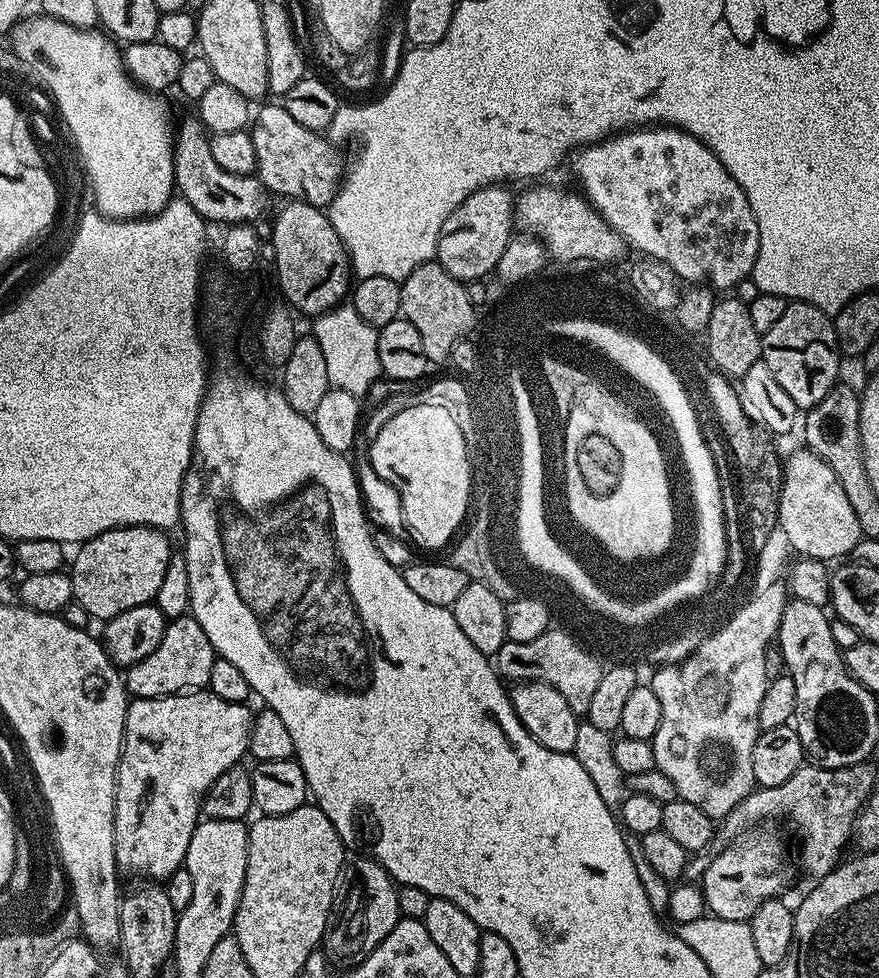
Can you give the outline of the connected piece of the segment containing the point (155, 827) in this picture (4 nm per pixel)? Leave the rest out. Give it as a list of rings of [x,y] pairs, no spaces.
[[[177,694],[158,700],[133,699],[128,706],[128,717],[124,723],[124,751],[120,754],[120,765],[114,782],[115,810],[113,813],[112,839],[115,849],[113,859],[113,885],[116,892],[117,913],[119,915],[128,912],[131,907],[146,899],[151,899],[158,893],[168,893],[173,884],[181,879],[184,864],[188,860],[188,851],[192,849],[194,838],[198,830],[204,825],[206,817],[210,812],[212,795],[218,786],[225,770],[234,762],[243,758],[250,748],[250,724],[246,719],[240,717],[241,705],[224,701],[218,696],[211,694]]]

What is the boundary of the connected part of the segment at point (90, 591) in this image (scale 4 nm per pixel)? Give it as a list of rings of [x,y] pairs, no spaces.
[[[137,526],[117,528],[98,537],[99,543],[108,544],[100,553],[84,552],[76,560],[74,600],[81,604],[98,622],[105,622],[123,611],[151,604],[156,599],[166,576],[170,549],[163,531]]]

